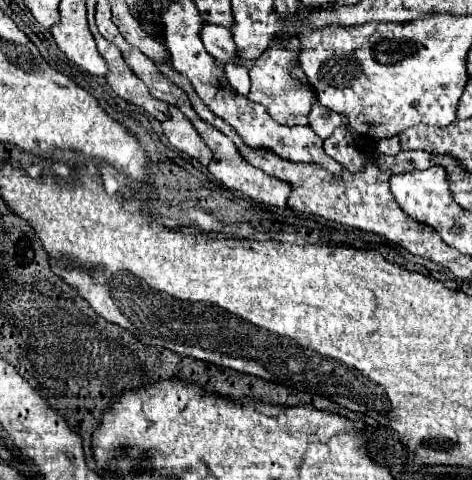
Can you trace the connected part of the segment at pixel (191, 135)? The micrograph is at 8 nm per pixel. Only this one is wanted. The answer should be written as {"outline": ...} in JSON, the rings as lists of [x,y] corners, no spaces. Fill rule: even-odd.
{"outline":[[[174,106],[170,108],[170,120],[166,120],[162,124],[164,134],[168,136],[170,144],[186,154],[190,154],[192,158],[196,158],[200,164],[208,166],[208,162],[212,160],[212,150],[208,150],[208,146],[204,146],[200,134],[196,134],[196,128],[192,126],[192,122]]]}

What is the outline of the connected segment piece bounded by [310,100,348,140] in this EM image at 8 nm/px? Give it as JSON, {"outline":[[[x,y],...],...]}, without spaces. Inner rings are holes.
{"outline":[[[316,100],[316,106],[310,110],[310,126],[322,140],[328,138],[334,128],[344,128],[344,124],[348,124],[348,118],[344,118],[344,114],[332,114],[332,110],[324,110],[324,106],[320,106]]]}

